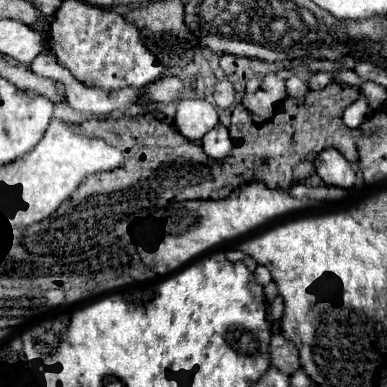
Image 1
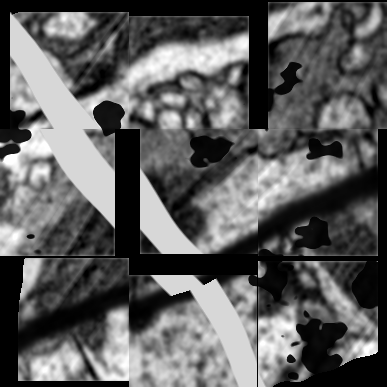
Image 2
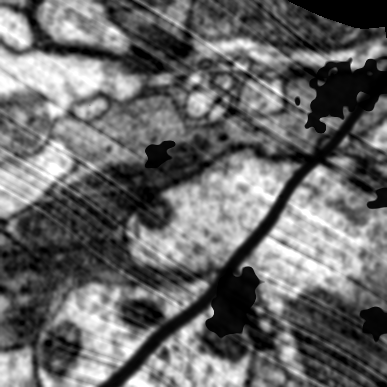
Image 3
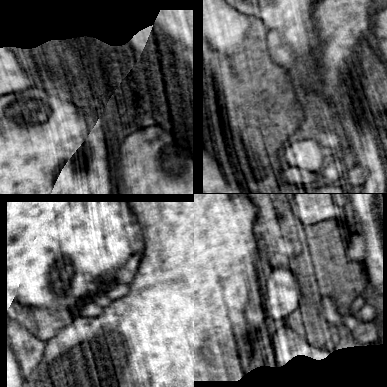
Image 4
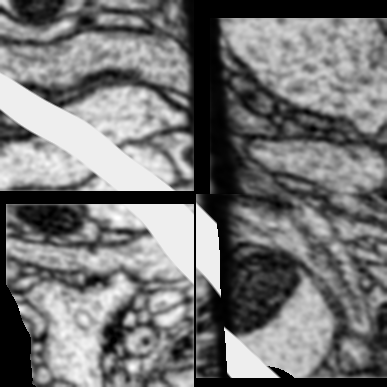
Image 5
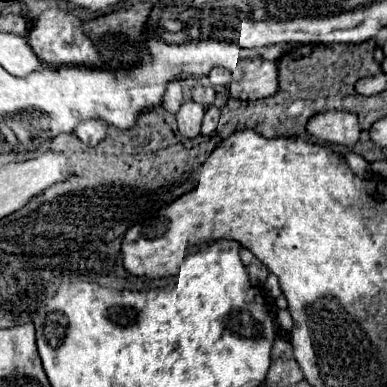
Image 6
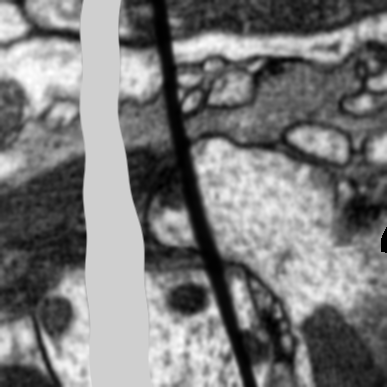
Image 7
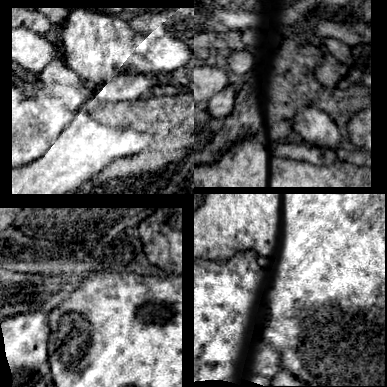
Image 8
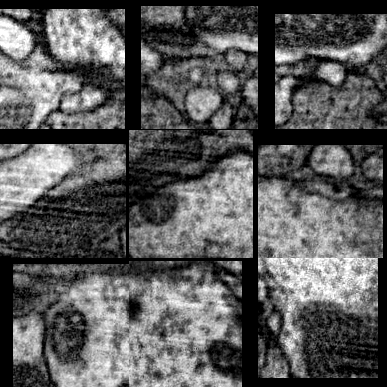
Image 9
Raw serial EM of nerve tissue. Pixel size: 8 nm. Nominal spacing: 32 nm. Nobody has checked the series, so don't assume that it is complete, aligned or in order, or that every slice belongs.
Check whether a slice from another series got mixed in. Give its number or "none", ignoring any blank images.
5

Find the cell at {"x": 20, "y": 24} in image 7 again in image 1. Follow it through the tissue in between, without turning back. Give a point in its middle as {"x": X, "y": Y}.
{"x": 12, "y": 39}

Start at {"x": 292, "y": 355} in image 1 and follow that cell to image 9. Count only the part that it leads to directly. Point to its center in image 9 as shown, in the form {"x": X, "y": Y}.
{"x": 277, "y": 369}

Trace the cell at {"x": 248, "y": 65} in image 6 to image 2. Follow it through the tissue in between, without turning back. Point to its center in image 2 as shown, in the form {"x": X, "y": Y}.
{"x": 226, "y": 110}

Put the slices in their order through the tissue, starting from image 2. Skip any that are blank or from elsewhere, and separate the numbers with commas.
2, 7, 6, 3, 4, 9, 8, 1

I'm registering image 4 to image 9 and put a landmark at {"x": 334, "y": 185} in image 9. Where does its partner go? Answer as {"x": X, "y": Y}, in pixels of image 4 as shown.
{"x": 259, "y": 305}

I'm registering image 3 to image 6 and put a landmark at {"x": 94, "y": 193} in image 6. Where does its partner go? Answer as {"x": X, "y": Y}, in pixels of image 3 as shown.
{"x": 94, "y": 178}

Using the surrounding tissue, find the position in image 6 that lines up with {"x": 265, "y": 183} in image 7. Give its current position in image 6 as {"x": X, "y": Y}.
{"x": 289, "y": 170}

